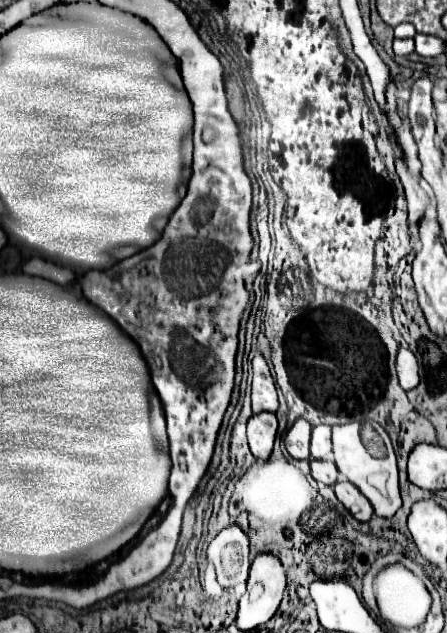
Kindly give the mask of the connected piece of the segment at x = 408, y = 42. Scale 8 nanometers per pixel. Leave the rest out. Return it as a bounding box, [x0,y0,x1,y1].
[393,38,415,56]

